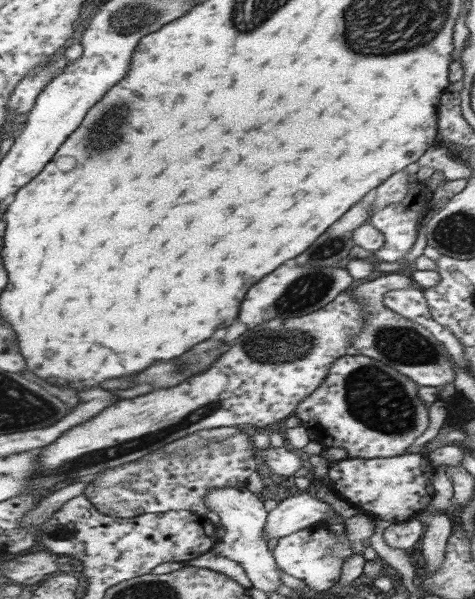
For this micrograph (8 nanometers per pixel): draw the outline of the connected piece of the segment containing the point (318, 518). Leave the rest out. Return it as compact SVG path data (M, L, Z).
M295 494L292 497L281 497L278 507L269 513L265 535L279 540L291 533L321 524L325 518L331 516L339 516L339 513L318 496Z

